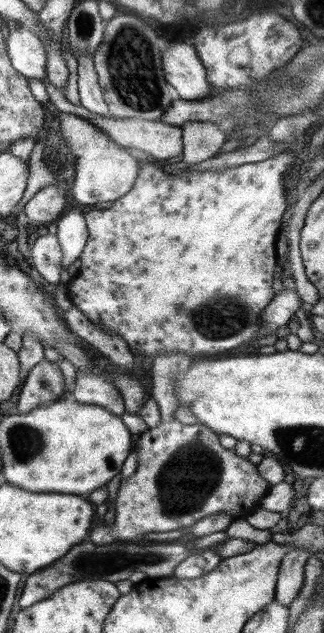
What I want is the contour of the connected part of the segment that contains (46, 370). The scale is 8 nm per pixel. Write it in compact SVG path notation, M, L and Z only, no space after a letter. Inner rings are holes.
M47 359L37 363L25 377L17 400L19 413L26 414L35 408L49 406L67 395L64 376L59 365Z

